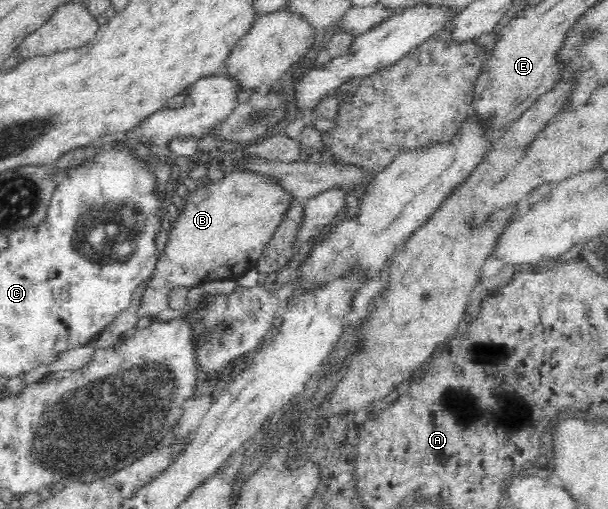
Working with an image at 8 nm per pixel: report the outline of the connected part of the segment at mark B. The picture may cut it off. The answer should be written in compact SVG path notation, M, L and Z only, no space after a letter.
M245 170L233 171L214 183L207 180L199 183L197 190L193 190L185 198L185 206L178 211L171 227L167 227L169 236L165 248L157 252L156 264L139 300L141 304L137 308L137 316L155 316L161 310L167 309L170 294L175 288L185 286L191 289L208 280L234 284L258 262L265 244L271 240L274 230L281 222L282 214L292 200L292 196L284 192L274 180L266 180Z

